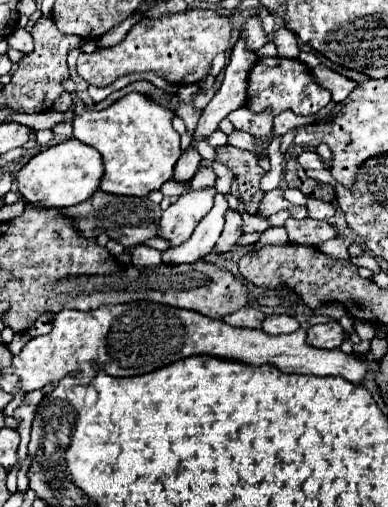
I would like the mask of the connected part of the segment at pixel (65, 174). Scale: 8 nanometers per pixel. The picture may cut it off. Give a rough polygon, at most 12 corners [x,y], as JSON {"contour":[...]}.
{"contour":[[66,140],[16,176],[32,206],[68,208],[104,174],[92,146]]}

